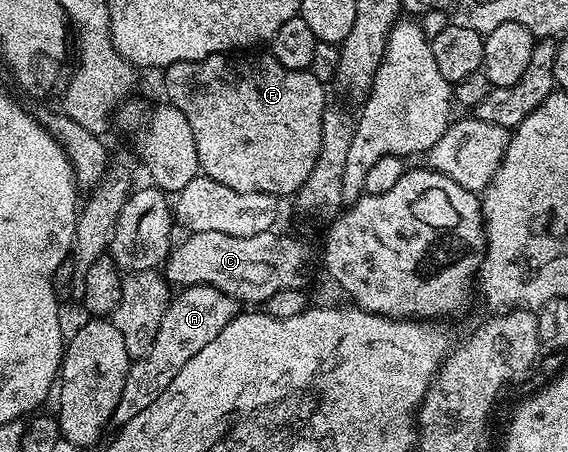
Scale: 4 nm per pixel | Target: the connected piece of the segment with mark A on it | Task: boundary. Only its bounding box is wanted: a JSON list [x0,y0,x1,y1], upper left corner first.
[112,283,238,424]

